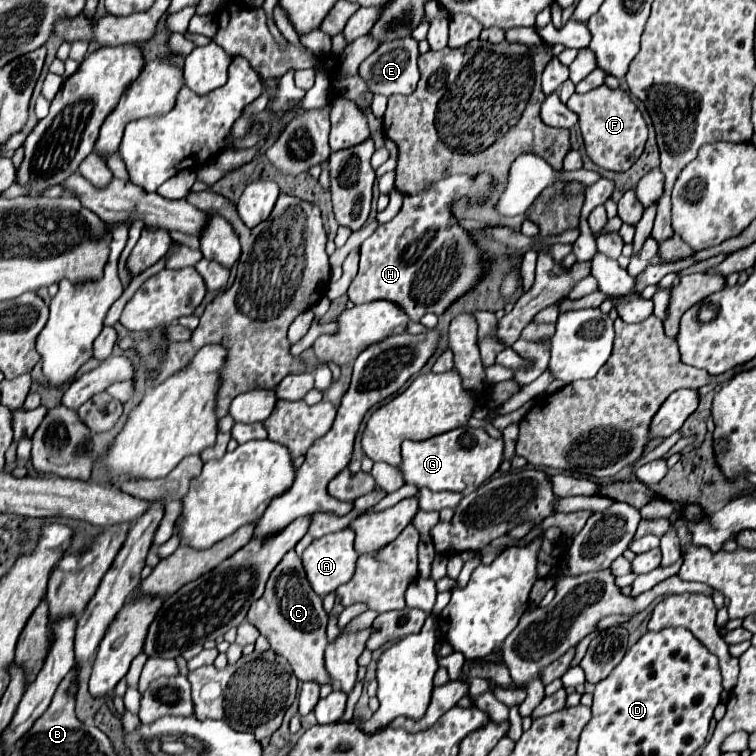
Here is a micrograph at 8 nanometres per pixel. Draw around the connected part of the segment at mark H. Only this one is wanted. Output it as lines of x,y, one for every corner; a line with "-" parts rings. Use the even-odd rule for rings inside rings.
456,174
442,178
430,186
426,186
418,194
404,196
400,212
384,226
378,226
376,232
362,244
362,256
360,256
360,270
354,278
354,284
348,288
348,298
354,304
366,304
374,300
390,300
396,306
400,306
412,320
420,320
426,312
442,314
448,306
452,306
460,296
470,292
484,276
484,250
476,248
476,242
458,224
458,218
452,212
452,206
458,200
466,200
468,204
484,204
488,194
492,192
494,178
490,174

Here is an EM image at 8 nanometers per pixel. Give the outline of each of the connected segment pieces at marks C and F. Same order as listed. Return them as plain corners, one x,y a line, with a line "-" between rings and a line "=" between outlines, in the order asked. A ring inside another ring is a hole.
290,550
270,574
262,598
250,606
248,622
252,622
260,634
268,636
270,648
290,662
300,682
316,682
320,686
332,684
324,670
328,616
322,608
322,598
308,586
302,560
294,550
=
600,86
586,94
572,94
566,106
580,116
578,124
584,136
586,154
596,166
612,172
626,172
632,162
638,160
644,150
648,130
640,110
624,90
610,90
608,86

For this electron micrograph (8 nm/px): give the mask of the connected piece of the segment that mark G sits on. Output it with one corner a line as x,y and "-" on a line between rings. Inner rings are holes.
456,428
444,432
436,438
428,438
422,442
404,440
402,442
402,464
400,470
404,474
406,484
416,484
418,488
428,486
430,490
450,490
450,492
468,492
492,478
492,474
500,468
504,454
504,442
490,438
484,428

